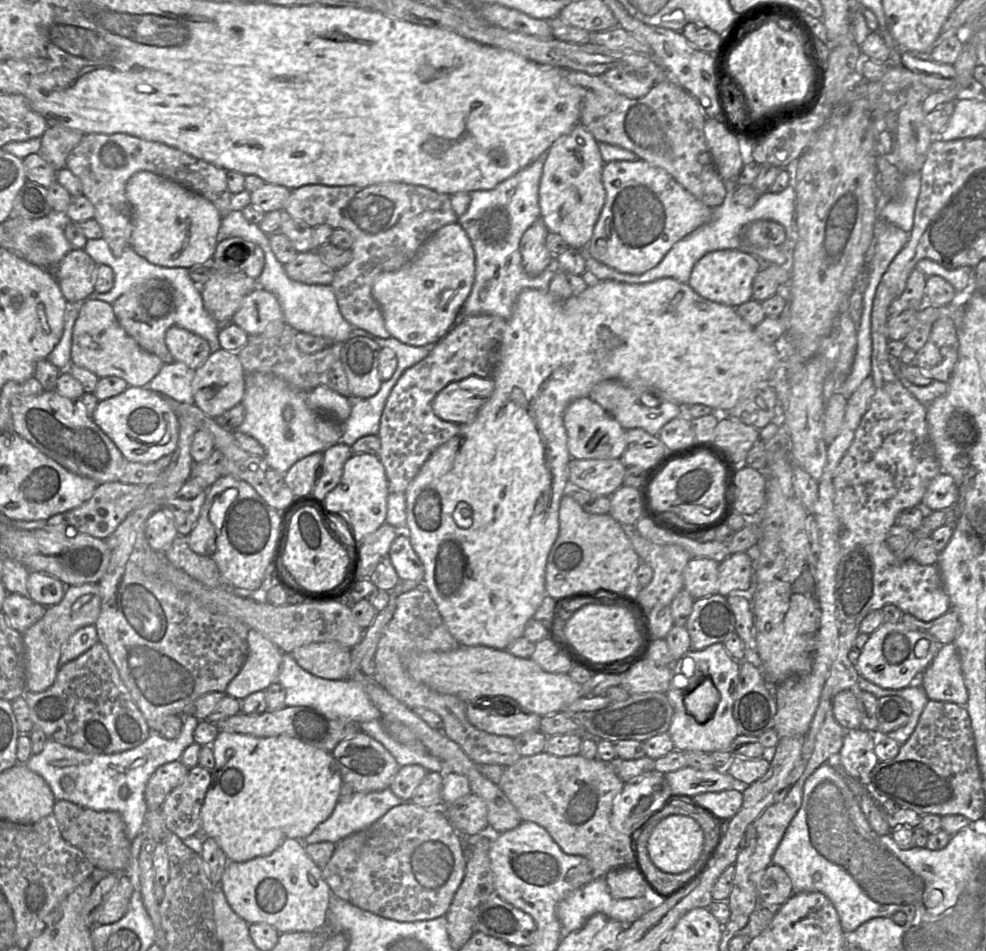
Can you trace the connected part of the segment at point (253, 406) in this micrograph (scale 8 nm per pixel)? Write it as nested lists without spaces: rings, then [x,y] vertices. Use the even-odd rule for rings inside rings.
[[[251,373],[245,375],[245,393],[241,403],[245,409],[243,422],[238,431],[256,439],[264,448],[263,462],[268,469],[273,469],[281,474],[298,460],[315,452],[323,453],[333,445],[327,445],[315,436],[316,421],[320,414],[312,411],[306,402],[306,394],[294,390],[283,379],[264,373]],[[285,407],[294,409],[291,421],[283,419]],[[288,430],[293,432],[293,437],[287,439]]]

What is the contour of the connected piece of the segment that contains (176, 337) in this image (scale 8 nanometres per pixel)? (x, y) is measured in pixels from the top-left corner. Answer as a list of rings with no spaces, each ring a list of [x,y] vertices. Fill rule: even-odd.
[[[176,324],[167,329],[165,344],[176,362],[184,363],[194,370],[212,353],[204,338]]]

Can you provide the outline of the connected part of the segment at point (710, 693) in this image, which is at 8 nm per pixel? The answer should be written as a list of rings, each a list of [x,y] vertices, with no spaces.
[[[710,678],[703,679],[684,698],[685,709],[698,723],[705,723],[713,714],[720,699],[719,692]]]

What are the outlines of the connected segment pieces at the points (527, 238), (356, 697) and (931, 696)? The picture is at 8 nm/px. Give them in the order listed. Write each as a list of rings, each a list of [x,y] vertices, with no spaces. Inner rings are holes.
[[[541,218],[525,231],[520,241],[522,266],[531,276],[539,276],[552,262],[555,256],[546,247],[546,237],[549,233]]]
[[[283,653],[277,681],[286,689],[286,707],[310,707],[331,719],[354,723],[365,723],[382,718],[381,712],[371,702],[359,681],[352,679],[329,680],[315,676],[300,667],[291,653]]]
[[[954,643],[944,644],[922,672],[921,687],[929,700],[966,706],[968,692]]]

